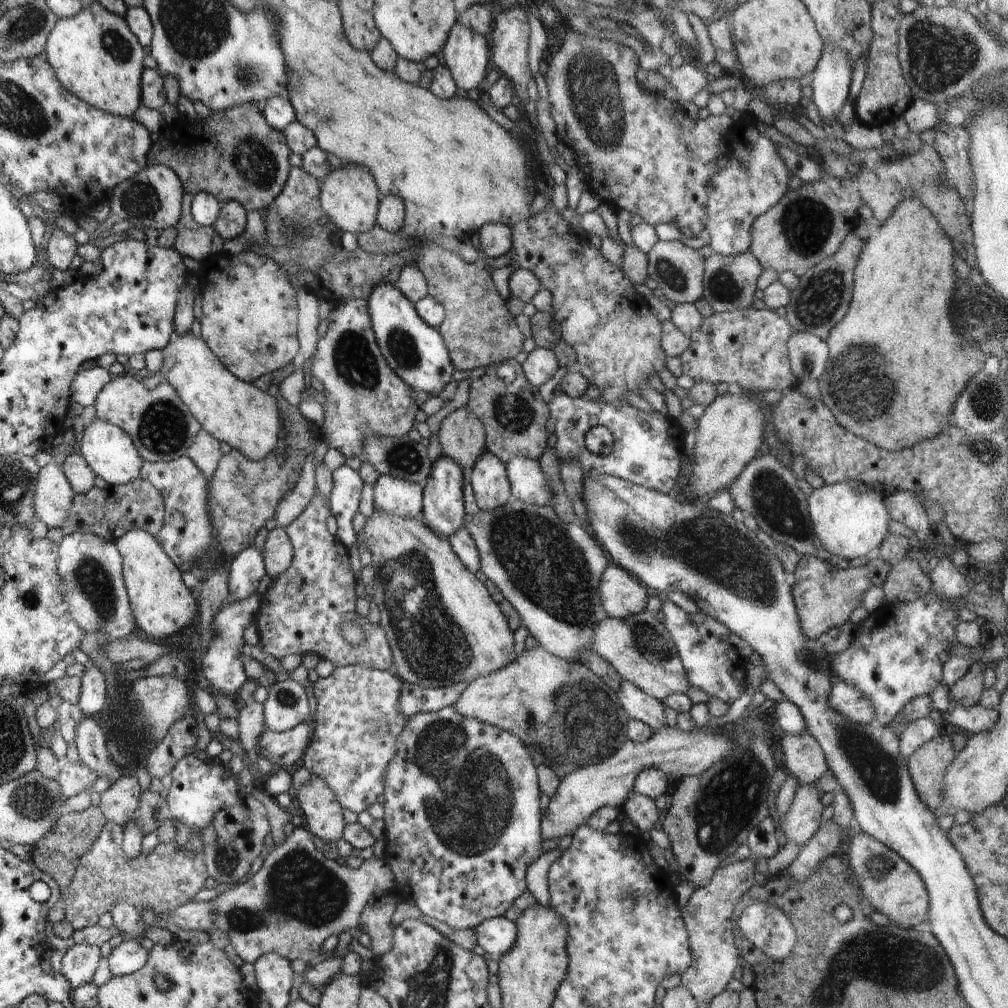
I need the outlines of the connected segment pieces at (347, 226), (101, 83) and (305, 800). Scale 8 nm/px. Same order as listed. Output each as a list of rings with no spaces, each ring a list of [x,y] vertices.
[[[343,163],[339,169],[331,170],[331,173],[320,182],[320,186],[322,208],[342,232],[359,235],[375,226],[382,194],[368,168],[362,168],[354,163]]]
[[[95,1],[70,18],[58,19],[44,50],[58,79],[89,105],[121,117],[132,117],[138,110],[144,50],[125,17],[111,13]]]
[[[311,775],[295,792],[299,813],[306,828],[326,842],[337,842],[343,838],[343,828],[347,825],[343,808],[332,790],[319,776]]]

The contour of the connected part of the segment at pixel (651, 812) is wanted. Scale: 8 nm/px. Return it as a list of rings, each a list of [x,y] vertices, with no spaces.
[[[634,790],[627,795],[628,798],[622,807],[639,831],[651,831],[659,827],[660,812],[656,808],[655,799],[636,793]]]

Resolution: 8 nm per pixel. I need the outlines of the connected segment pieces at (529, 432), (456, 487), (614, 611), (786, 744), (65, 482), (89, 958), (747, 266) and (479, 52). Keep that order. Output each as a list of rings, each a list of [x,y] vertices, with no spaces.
[[[507,359],[506,363],[514,368],[516,377],[511,384],[505,384],[496,375],[500,364],[486,368],[480,379],[470,386],[470,399],[466,408],[478,419],[485,428],[485,448],[490,454],[497,456],[504,464],[516,457],[539,459],[547,447],[546,422],[549,408],[539,393],[539,387],[528,382],[523,368],[516,359]]]
[[[444,454],[432,465],[428,480],[423,488],[423,523],[429,526],[436,534],[449,538],[464,522],[465,506],[463,486],[466,470],[454,459]]]
[[[610,563],[601,576],[599,584],[601,603],[608,617],[625,619],[636,613],[646,610],[646,602],[649,596],[646,594],[645,586],[622,567]]]
[[[784,733],[779,742],[784,752],[784,768],[799,780],[800,785],[816,783],[828,774],[823,750],[810,733]]]
[[[52,461],[40,468],[33,507],[48,528],[62,528],[62,524],[66,522],[73,503],[72,498],[75,498],[72,489],[66,473],[56,462]]]
[[[78,943],[65,951],[61,961],[61,973],[74,988],[82,987],[92,983],[92,976],[98,968],[100,958],[99,946]]]
[[[749,250],[742,254],[728,256],[713,252],[709,258],[705,259],[704,292],[701,298],[710,304],[714,313],[748,308],[752,305],[754,291],[757,289],[756,280],[762,271],[763,266]]]
[[[458,20],[451,28],[441,51],[441,61],[449,68],[462,90],[481,89],[490,67],[490,41]]]

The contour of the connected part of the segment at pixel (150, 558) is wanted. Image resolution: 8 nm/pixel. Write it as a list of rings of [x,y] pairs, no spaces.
[[[132,529],[114,542],[123,557],[123,576],[131,608],[138,624],[138,633],[152,640],[164,642],[170,636],[186,630],[196,614],[196,600],[182,582],[180,569],[166,553],[159,541],[148,531]]]

